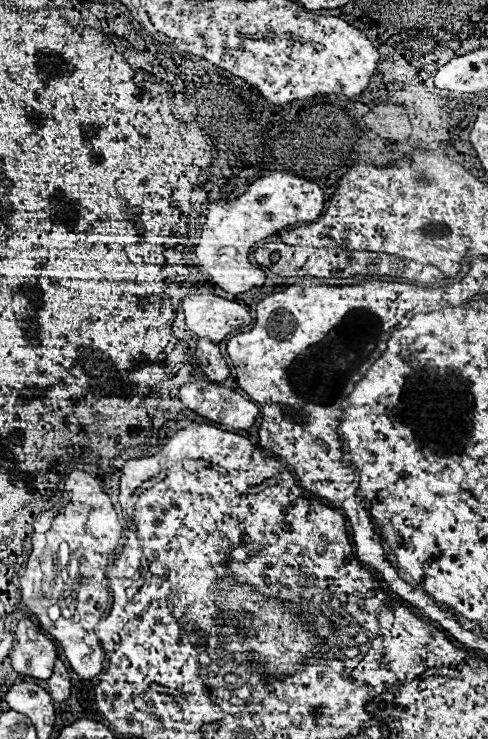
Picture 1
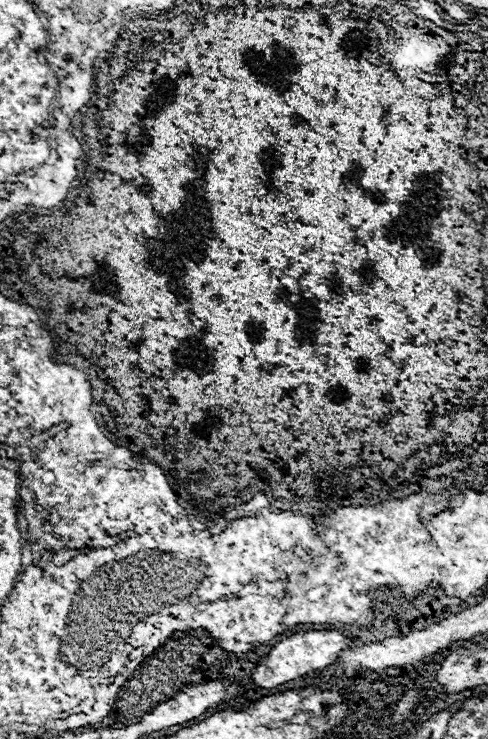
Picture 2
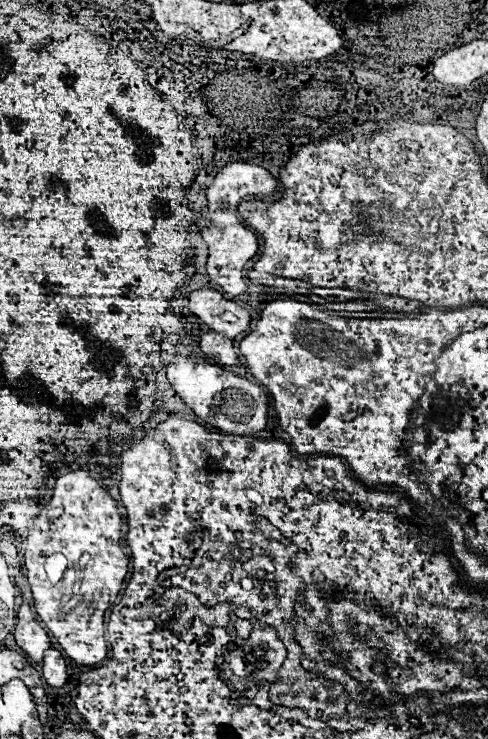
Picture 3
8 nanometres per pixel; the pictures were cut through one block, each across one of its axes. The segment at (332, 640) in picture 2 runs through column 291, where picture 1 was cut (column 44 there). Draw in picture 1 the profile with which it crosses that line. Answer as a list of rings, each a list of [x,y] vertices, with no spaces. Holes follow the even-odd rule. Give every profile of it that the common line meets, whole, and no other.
[[[26,618],[18,622],[14,636],[16,642],[10,654],[14,672],[38,680],[48,680],[52,676],[52,666],[58,656],[54,642],[40,634],[38,628]],[[30,630],[34,630],[36,634],[30,636]]]

